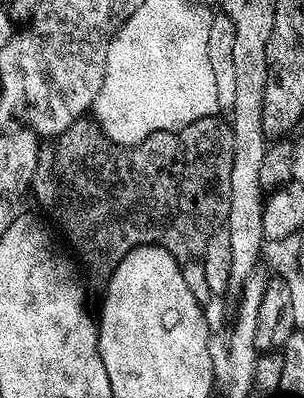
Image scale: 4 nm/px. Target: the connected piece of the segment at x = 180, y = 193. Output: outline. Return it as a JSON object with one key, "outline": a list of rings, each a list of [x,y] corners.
{"outline":[[[85,116],[80,121],[75,122],[70,128],[66,128],[66,132],[62,132],[59,138],[41,149],[40,158],[37,160],[37,171],[34,172],[30,185],[31,193],[36,193],[36,202],[45,210],[43,213],[53,223],[56,221],[60,225],[61,231],[59,230],[59,233],[61,235],[64,233],[68,237],[69,244],[76,249],[77,255],[75,254],[75,257],[77,259],[80,257],[84,261],[84,266],[88,269],[88,274],[94,281],[100,282],[100,284],[107,283],[116,265],[136,246],[161,246],[169,250],[174,256],[174,260],[180,265],[182,280],[186,280],[190,292],[194,292],[194,296],[201,304],[207,303],[207,300],[209,301],[213,297],[210,292],[210,284],[206,284],[204,257],[206,256],[206,248],[210,244],[210,240],[215,234],[221,233],[222,227],[228,220],[228,213],[230,212],[230,172],[234,164],[234,136],[232,135],[232,128],[225,119],[224,122],[222,119],[223,117],[220,116],[203,118],[177,131],[163,130],[157,134],[152,134],[145,142],[140,142],[137,146],[121,148],[104,135],[104,131],[100,129],[97,122],[91,117]]]}

